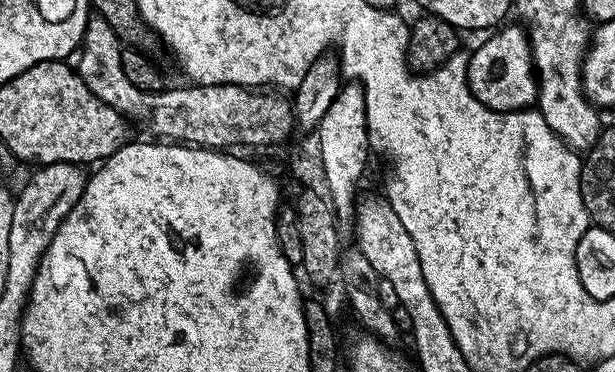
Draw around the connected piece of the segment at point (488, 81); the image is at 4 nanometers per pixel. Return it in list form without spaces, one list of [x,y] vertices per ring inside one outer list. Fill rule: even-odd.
[[[502,27],[486,35],[489,37],[469,56],[467,78],[471,94],[475,94],[483,106],[496,112],[524,112],[537,103],[537,78],[533,70],[529,37],[525,35],[524,27],[516,27]]]

